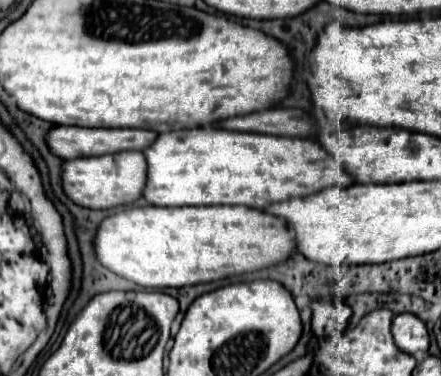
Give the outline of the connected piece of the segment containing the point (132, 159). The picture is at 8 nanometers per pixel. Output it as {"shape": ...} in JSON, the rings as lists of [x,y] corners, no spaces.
{"shape":[[[117,152],[105,156],[77,158],[63,164],[63,188],[69,198],[85,208],[107,210],[123,204],[133,204],[143,196],[147,184],[147,160],[143,152]]]}

